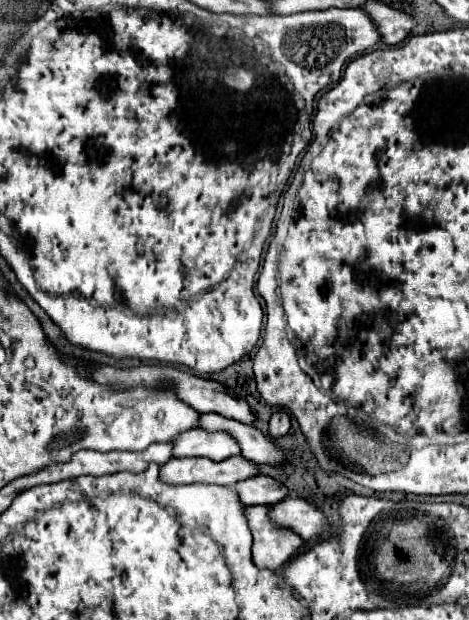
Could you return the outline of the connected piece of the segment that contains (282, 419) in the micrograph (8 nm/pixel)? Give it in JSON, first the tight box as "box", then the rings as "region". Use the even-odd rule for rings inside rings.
{"box":[269,412,291,440],"region":[[[275,412],[269,420],[269,436],[275,440],[275,438],[281,438],[289,432],[291,428],[291,420],[289,420],[289,414],[287,412]]]}

